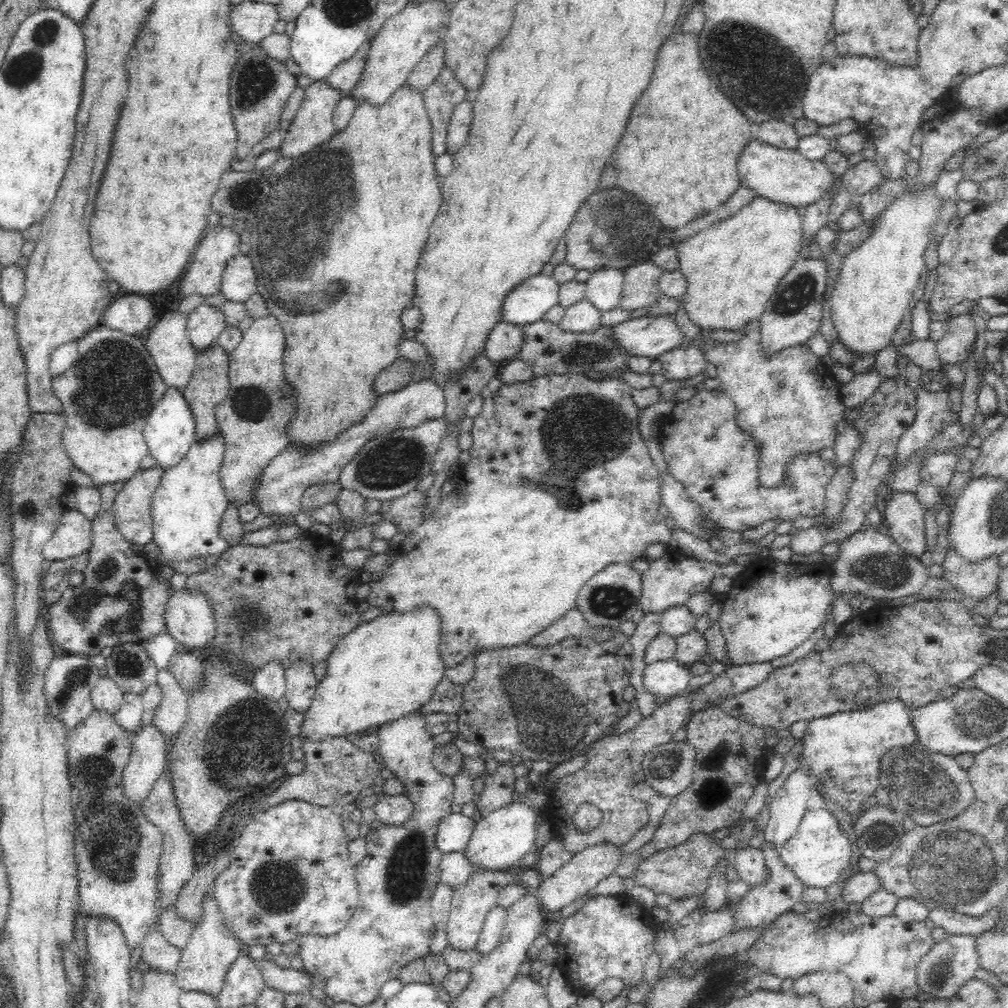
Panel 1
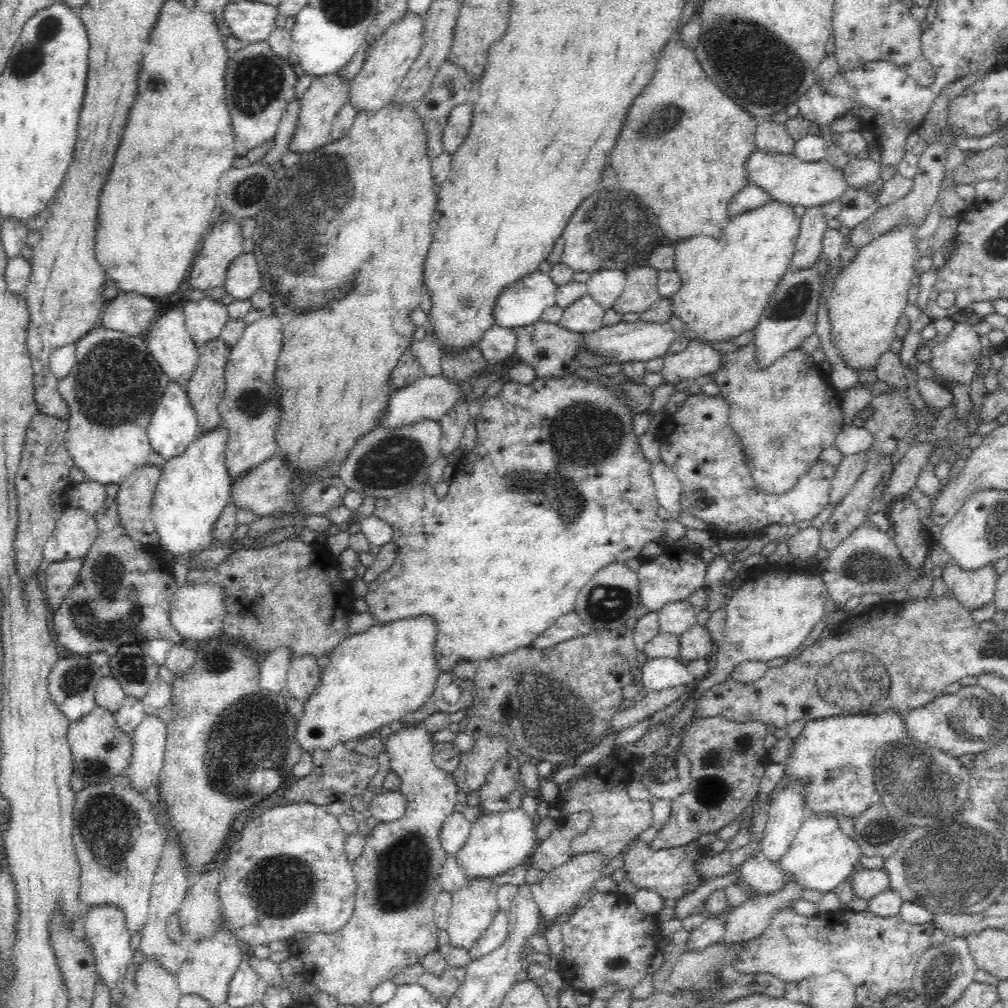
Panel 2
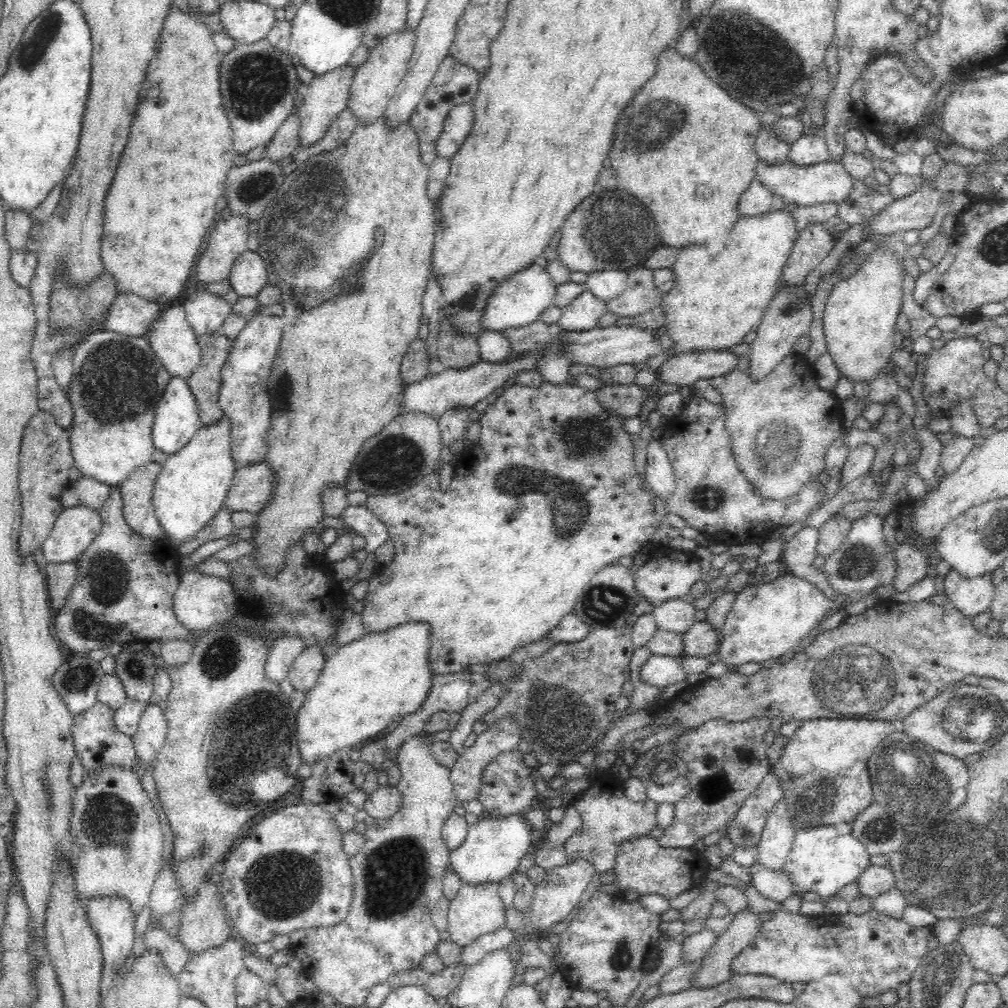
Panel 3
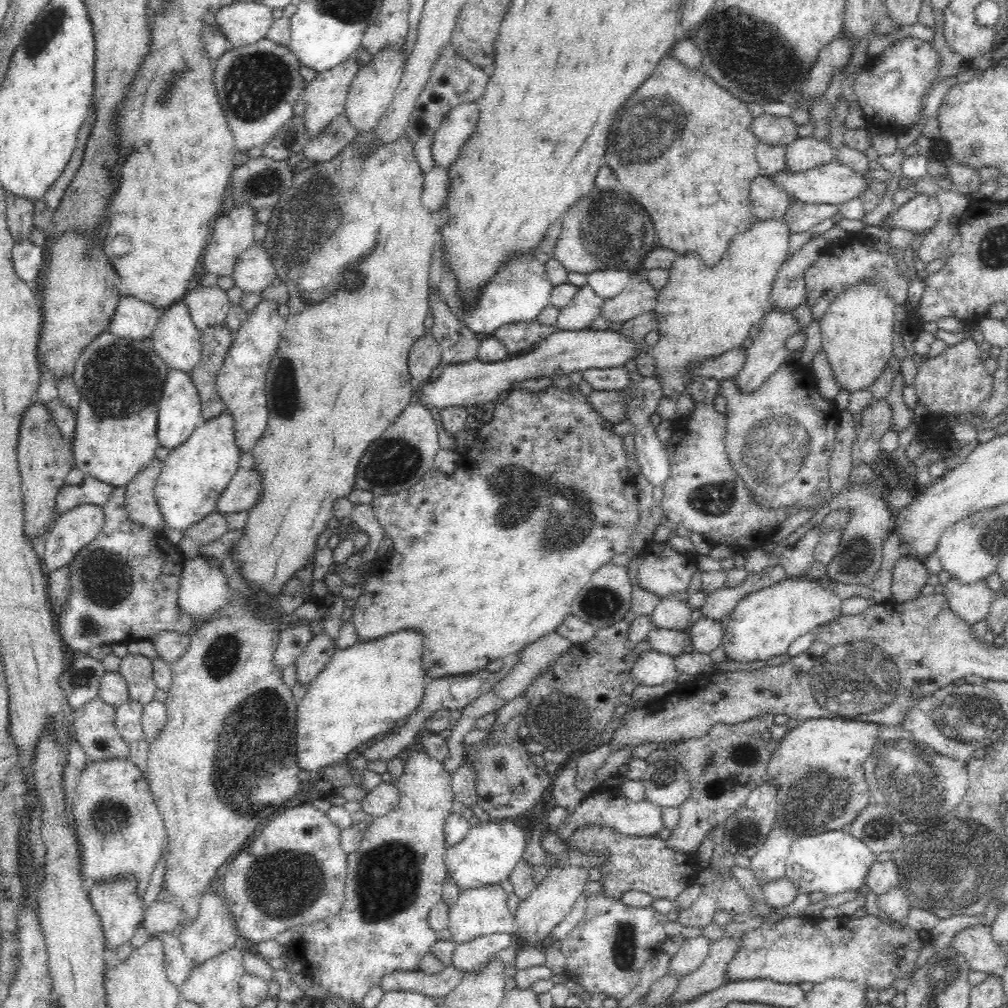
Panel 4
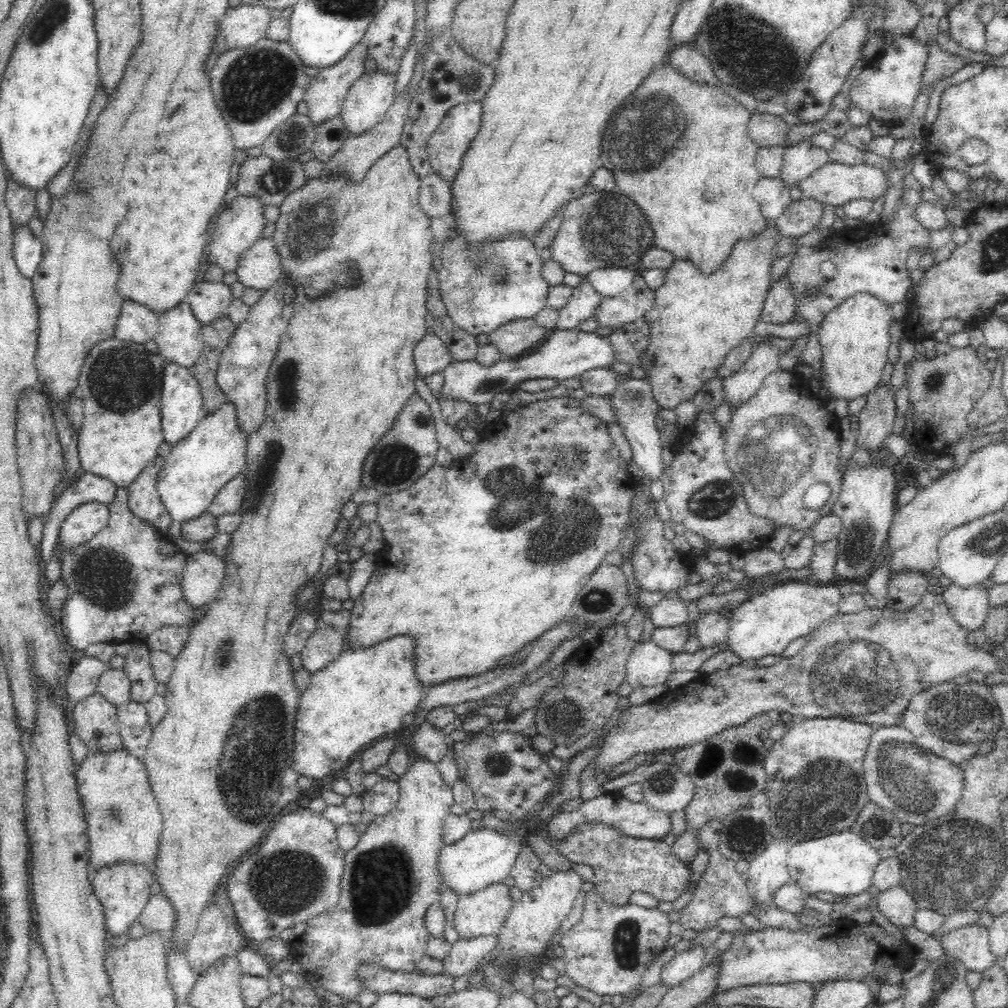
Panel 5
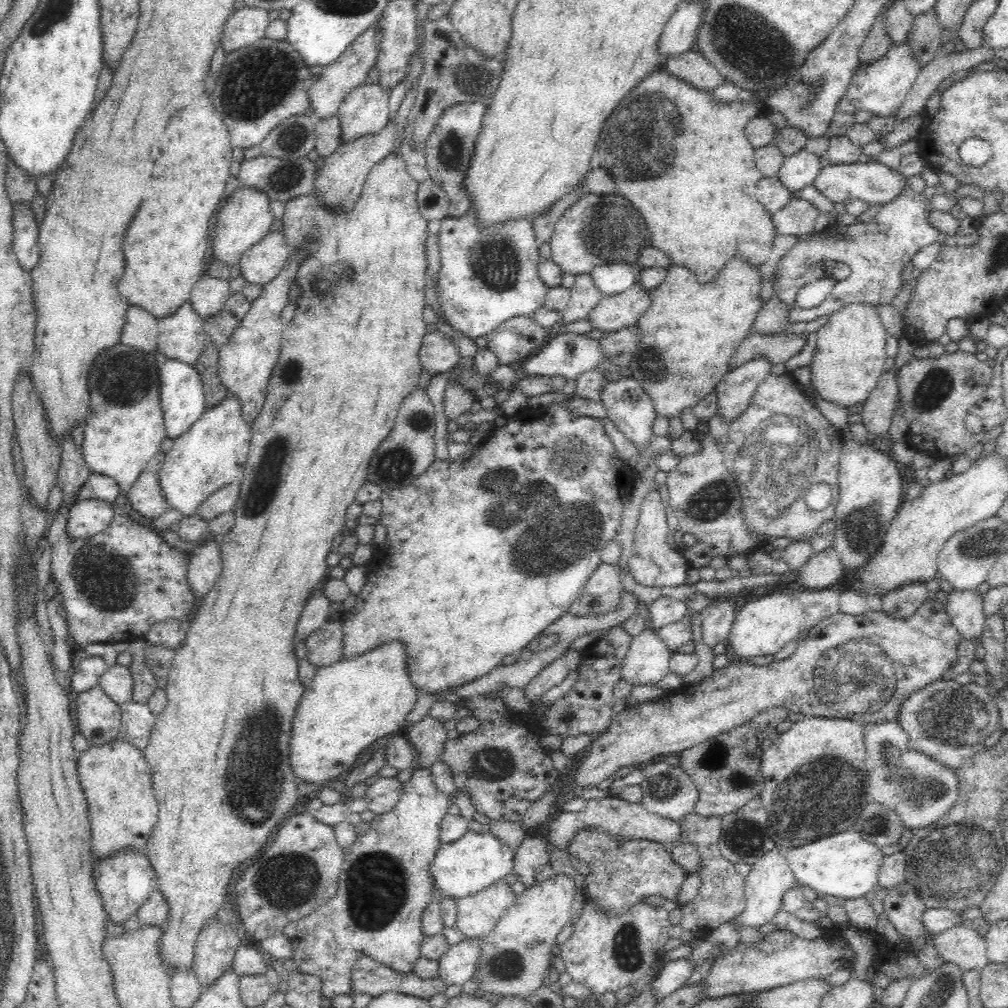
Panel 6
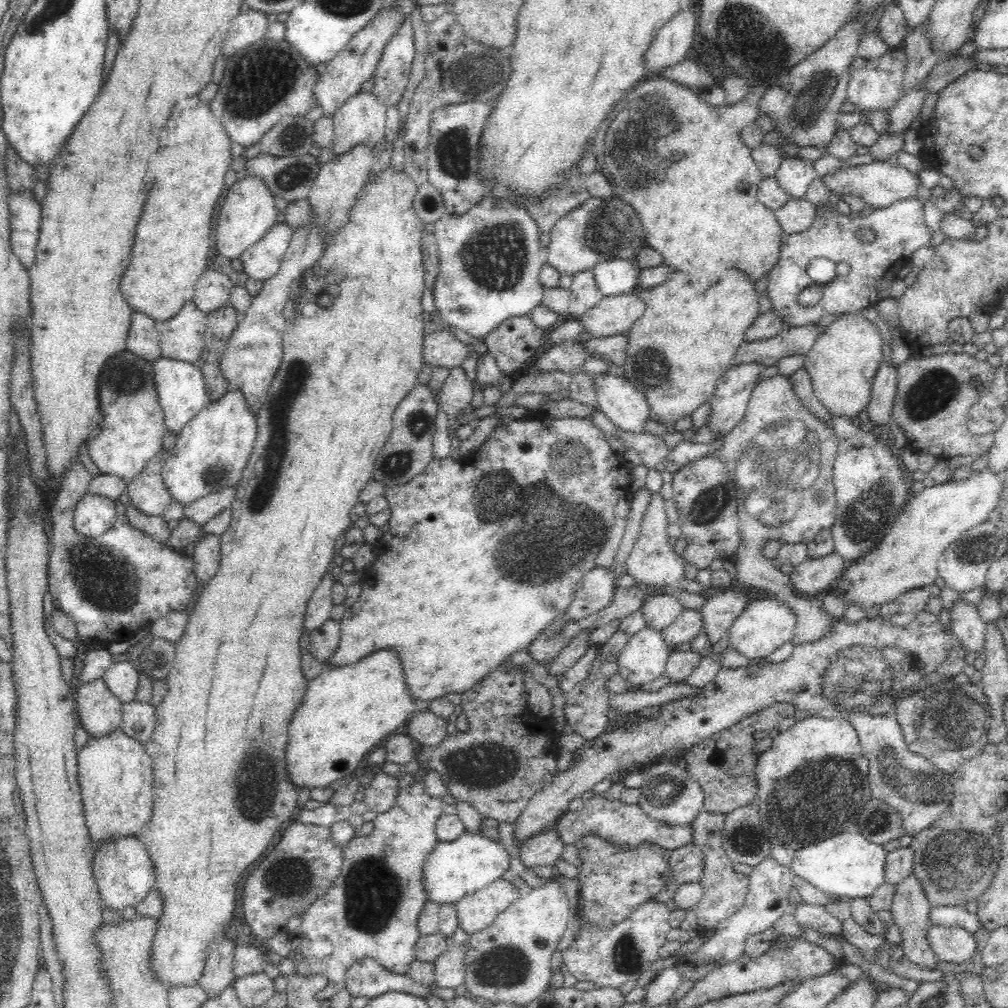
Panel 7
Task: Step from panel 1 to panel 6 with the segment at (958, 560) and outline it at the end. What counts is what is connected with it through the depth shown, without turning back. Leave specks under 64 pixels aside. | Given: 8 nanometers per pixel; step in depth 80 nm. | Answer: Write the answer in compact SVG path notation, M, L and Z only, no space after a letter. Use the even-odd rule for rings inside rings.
M976 588L958 590L946 594L945 609L952 624L964 640L976 640L981 636L987 617L983 611L983 595Z

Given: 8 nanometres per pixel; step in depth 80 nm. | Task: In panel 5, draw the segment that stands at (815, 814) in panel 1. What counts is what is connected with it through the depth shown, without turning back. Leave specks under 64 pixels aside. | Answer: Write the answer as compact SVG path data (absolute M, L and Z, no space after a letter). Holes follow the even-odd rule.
M851 830L797 842L789 845L787 851L790 882L796 883L806 896L818 893L830 893L839 899L856 896L872 885L872 872L881 861L878 851Z

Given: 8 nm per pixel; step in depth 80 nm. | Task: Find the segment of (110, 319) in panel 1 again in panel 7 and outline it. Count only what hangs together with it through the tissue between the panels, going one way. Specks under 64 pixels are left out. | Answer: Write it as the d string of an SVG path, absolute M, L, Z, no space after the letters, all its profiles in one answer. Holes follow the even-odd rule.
M132 310L130 330L126 334L125 348L130 352L154 362L161 357L159 332L153 318L143 312Z

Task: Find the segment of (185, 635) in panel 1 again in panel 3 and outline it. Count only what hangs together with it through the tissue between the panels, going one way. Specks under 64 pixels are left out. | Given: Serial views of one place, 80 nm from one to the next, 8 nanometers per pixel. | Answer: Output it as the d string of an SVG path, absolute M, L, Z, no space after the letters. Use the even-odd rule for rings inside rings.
M188 568L180 574L180 584L173 596L173 609L176 621L186 627L191 638L226 624L238 613L237 594L232 584L216 575L206 575Z

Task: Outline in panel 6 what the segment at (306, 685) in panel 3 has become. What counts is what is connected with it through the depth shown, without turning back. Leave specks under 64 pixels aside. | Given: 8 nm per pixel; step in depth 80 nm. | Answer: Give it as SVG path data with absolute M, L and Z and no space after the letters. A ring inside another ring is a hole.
M327 620L304 643L305 658L314 668L334 664L343 656L343 625L338 620Z

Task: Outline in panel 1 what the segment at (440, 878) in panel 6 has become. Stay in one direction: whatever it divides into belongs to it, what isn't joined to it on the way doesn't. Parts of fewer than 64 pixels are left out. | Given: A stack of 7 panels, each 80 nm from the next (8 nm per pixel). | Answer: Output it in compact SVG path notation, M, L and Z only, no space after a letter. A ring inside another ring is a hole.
M516 798L506 806L500 806L485 817L475 818L475 827L469 843L463 850L475 868L504 871L514 866L536 844L538 810Z

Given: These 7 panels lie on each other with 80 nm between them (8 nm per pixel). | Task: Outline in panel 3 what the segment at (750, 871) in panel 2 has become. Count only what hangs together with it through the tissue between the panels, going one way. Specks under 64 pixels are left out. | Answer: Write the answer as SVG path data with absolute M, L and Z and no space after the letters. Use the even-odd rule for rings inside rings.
M754 862L748 866L751 884L760 892L761 896L782 904L783 900L793 893L792 883L782 870L770 870L768 867Z

